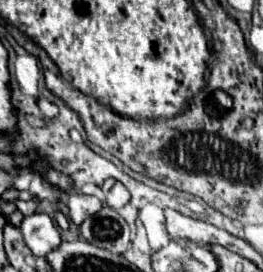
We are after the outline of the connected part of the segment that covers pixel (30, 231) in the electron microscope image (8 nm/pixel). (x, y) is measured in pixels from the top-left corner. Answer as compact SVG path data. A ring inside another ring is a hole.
M38 212L32 216L24 216L24 220L20 222L20 232L34 256L44 256L62 242L54 220Z

